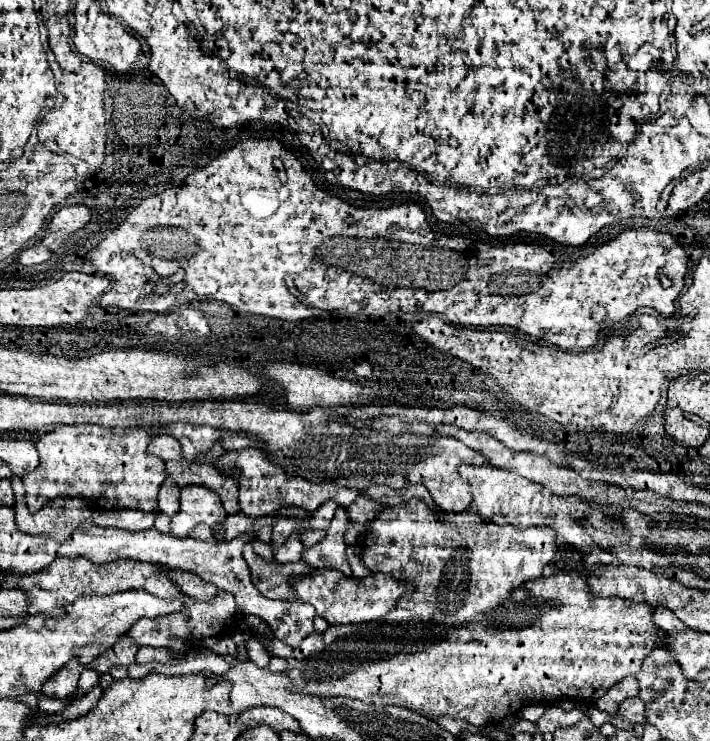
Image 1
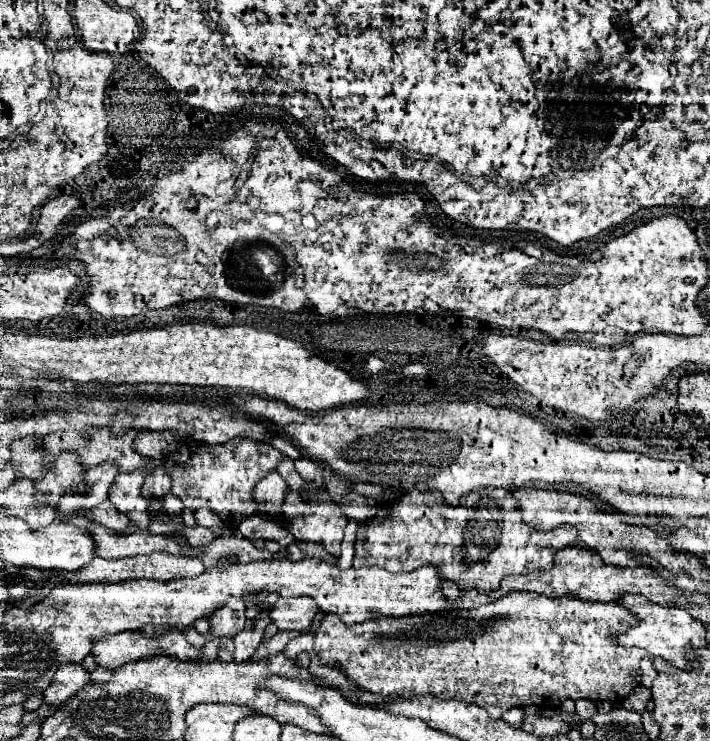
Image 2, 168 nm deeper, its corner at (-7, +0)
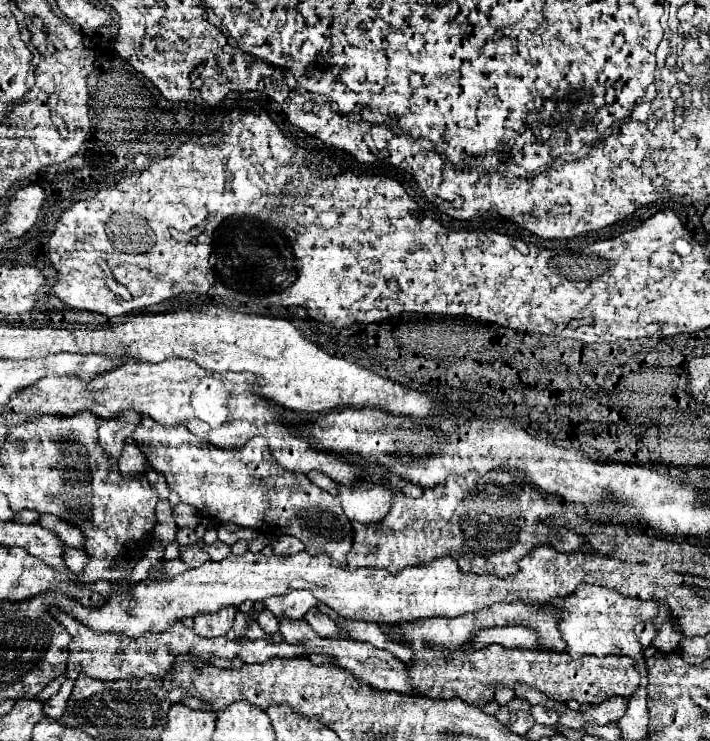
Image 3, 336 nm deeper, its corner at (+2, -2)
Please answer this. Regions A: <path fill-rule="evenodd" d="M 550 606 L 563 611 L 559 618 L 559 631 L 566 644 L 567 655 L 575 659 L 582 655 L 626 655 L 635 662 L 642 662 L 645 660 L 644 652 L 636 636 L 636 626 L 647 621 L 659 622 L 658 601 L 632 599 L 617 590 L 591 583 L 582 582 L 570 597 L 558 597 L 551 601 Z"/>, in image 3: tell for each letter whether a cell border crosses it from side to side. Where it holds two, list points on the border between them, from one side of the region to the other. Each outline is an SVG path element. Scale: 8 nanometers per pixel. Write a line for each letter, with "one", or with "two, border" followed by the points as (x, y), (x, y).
A: one

